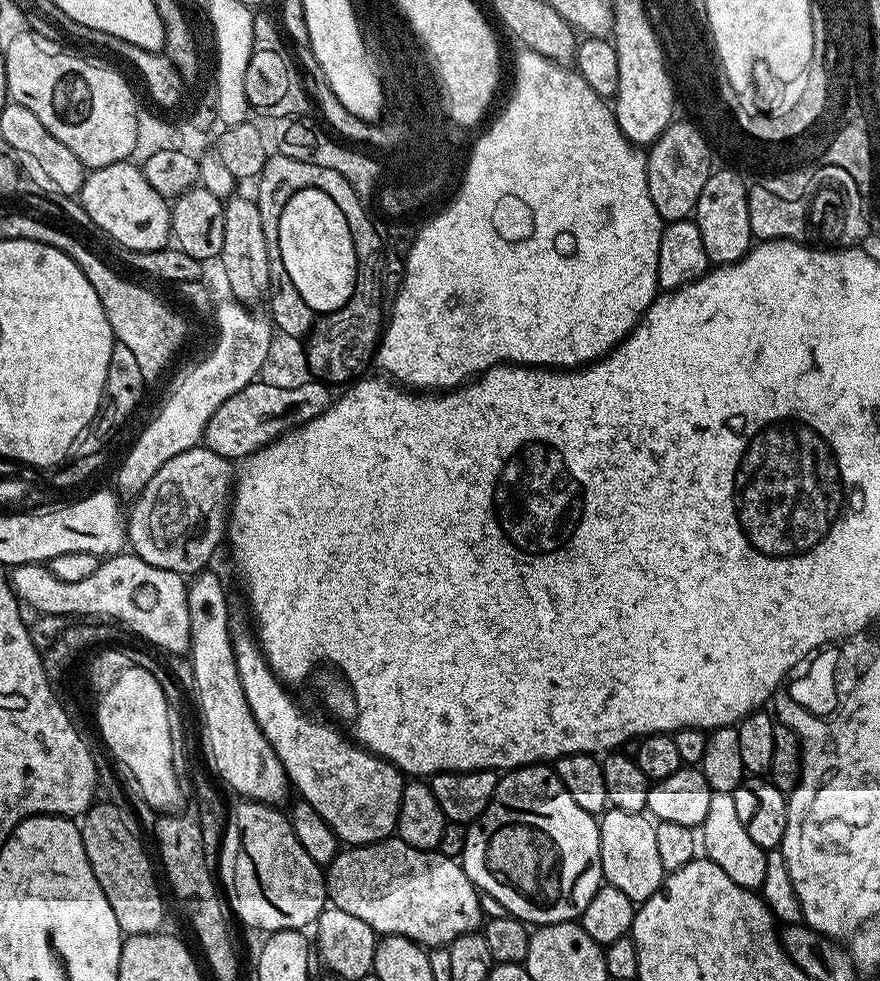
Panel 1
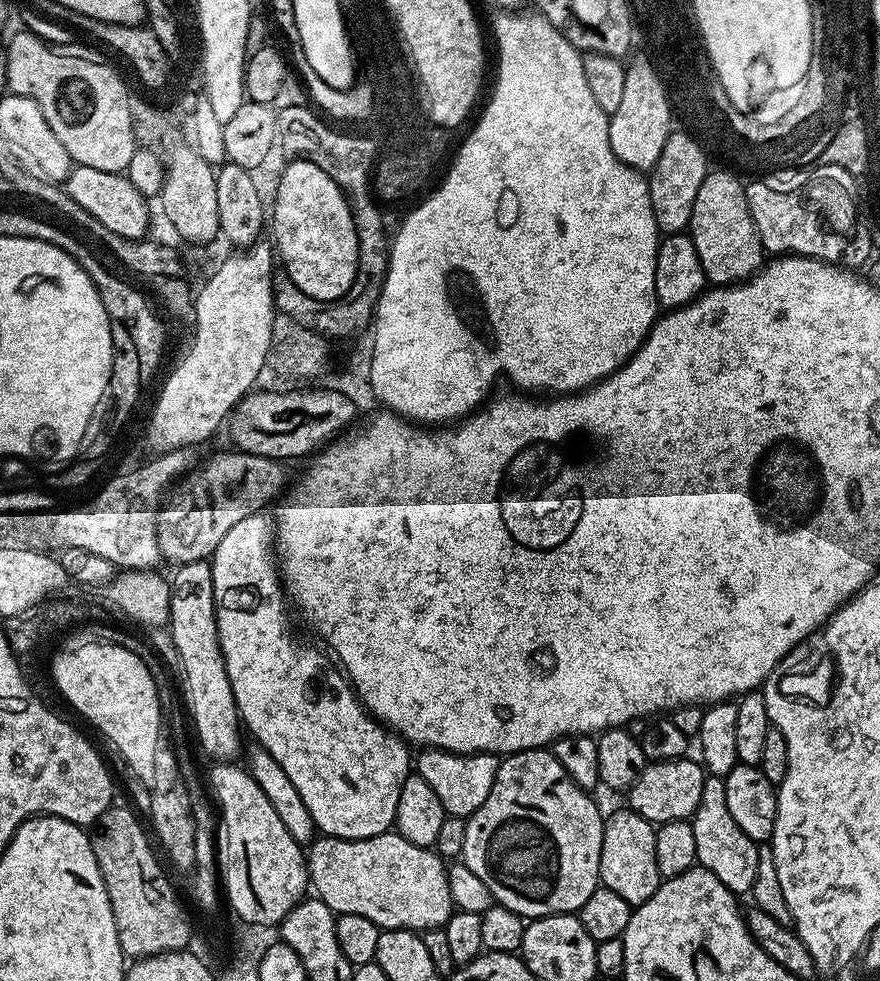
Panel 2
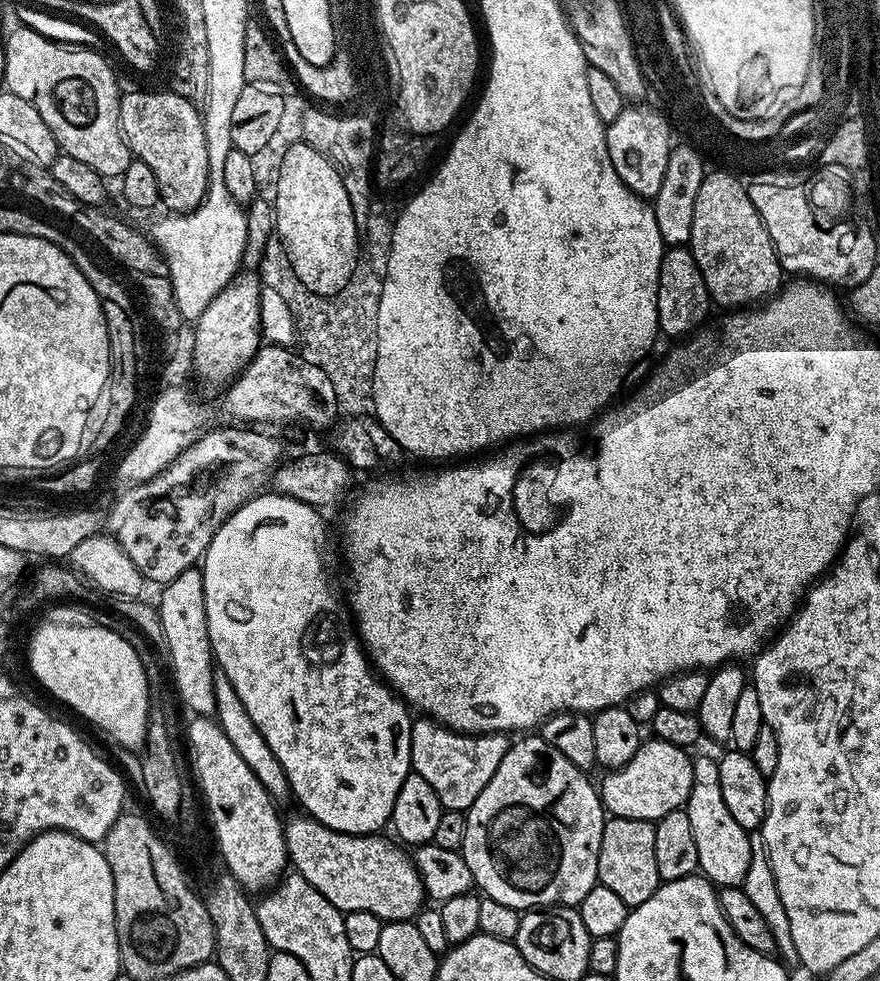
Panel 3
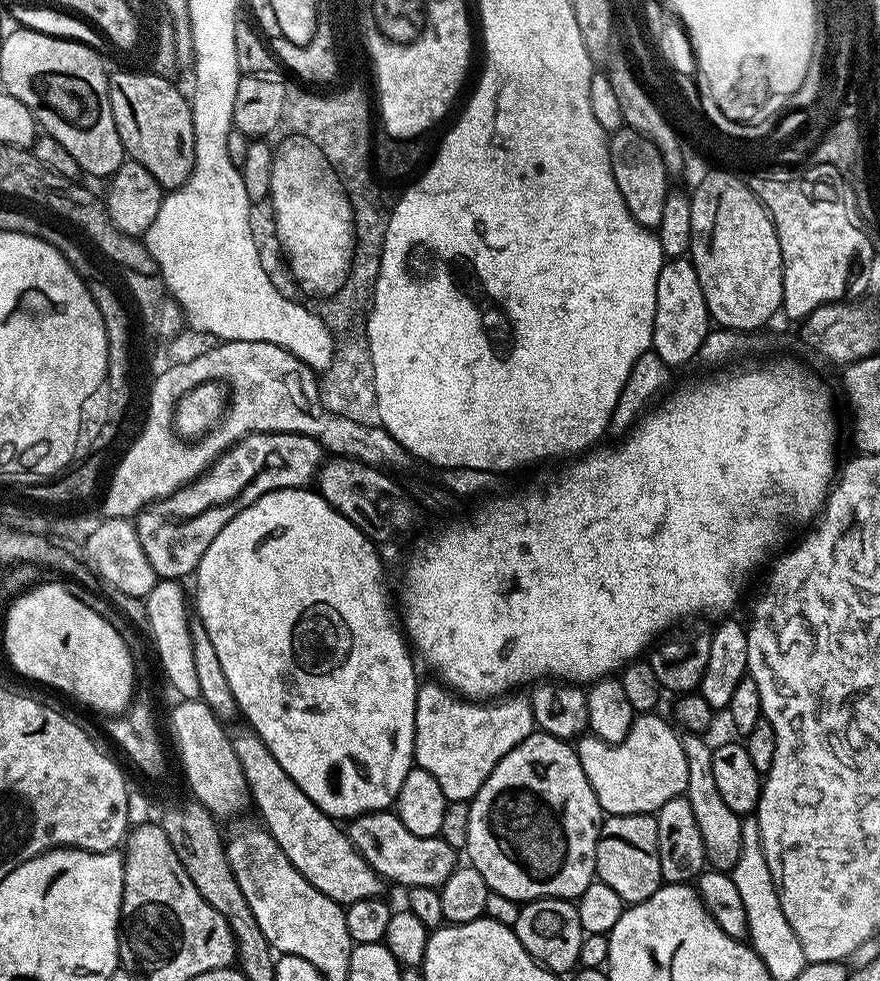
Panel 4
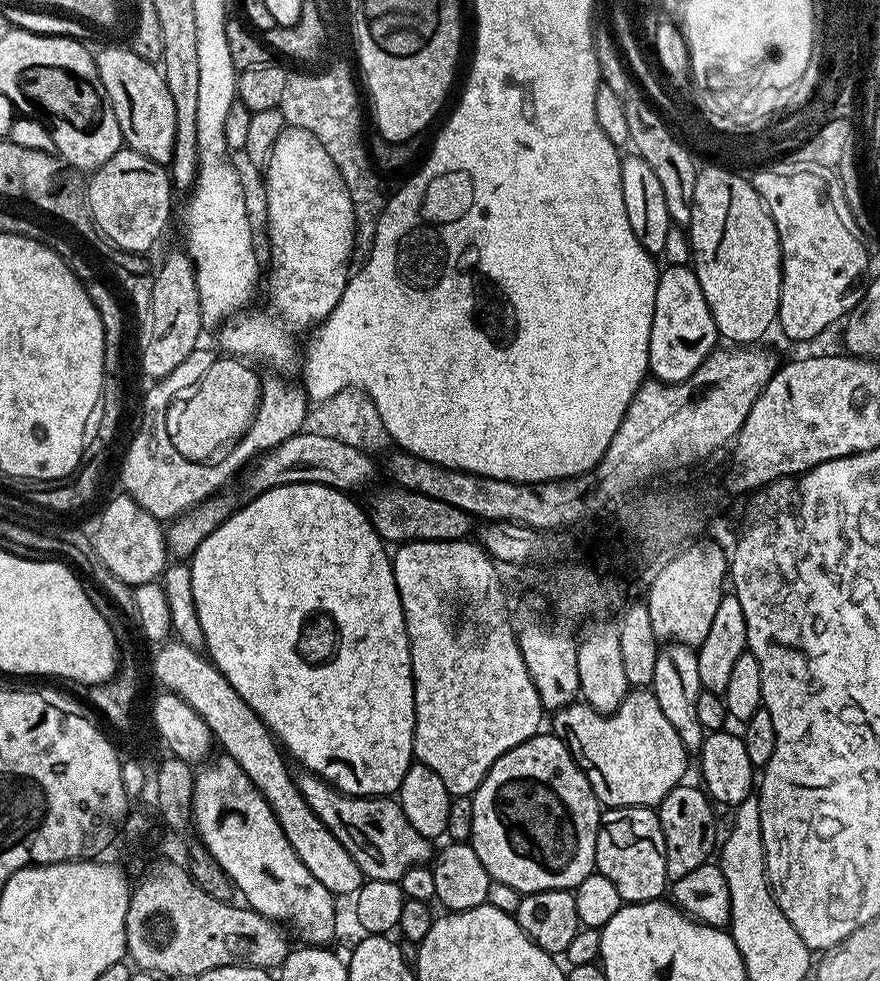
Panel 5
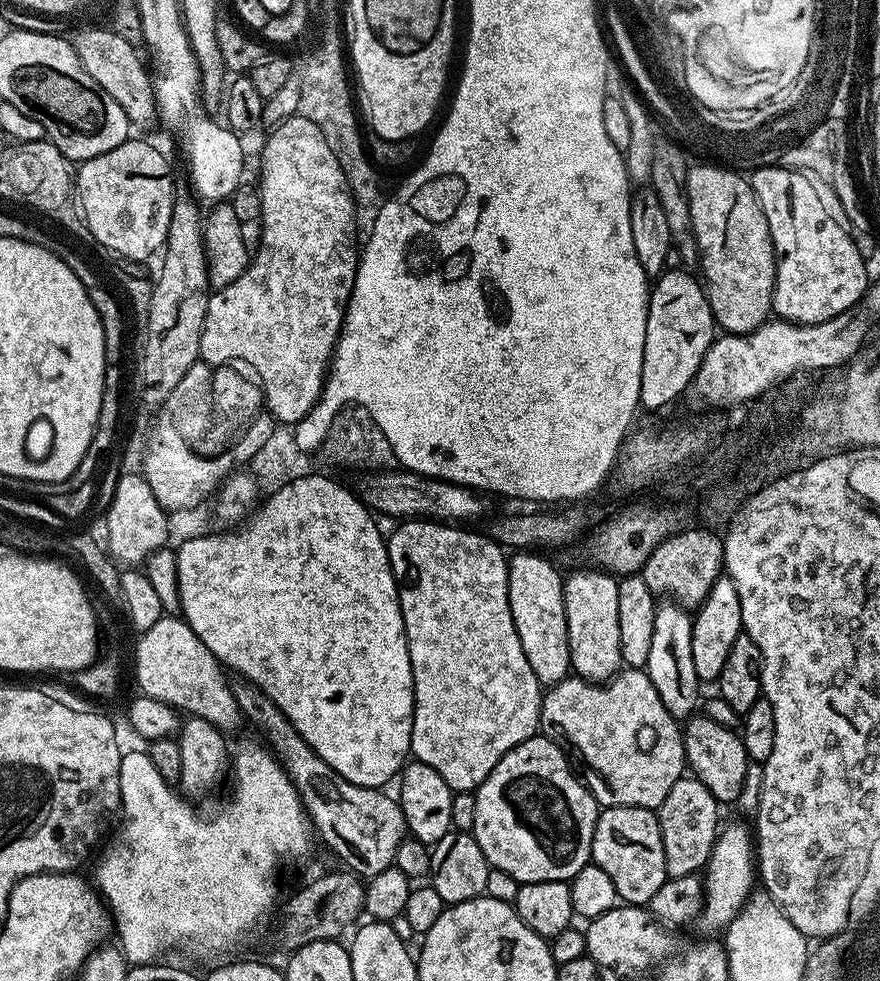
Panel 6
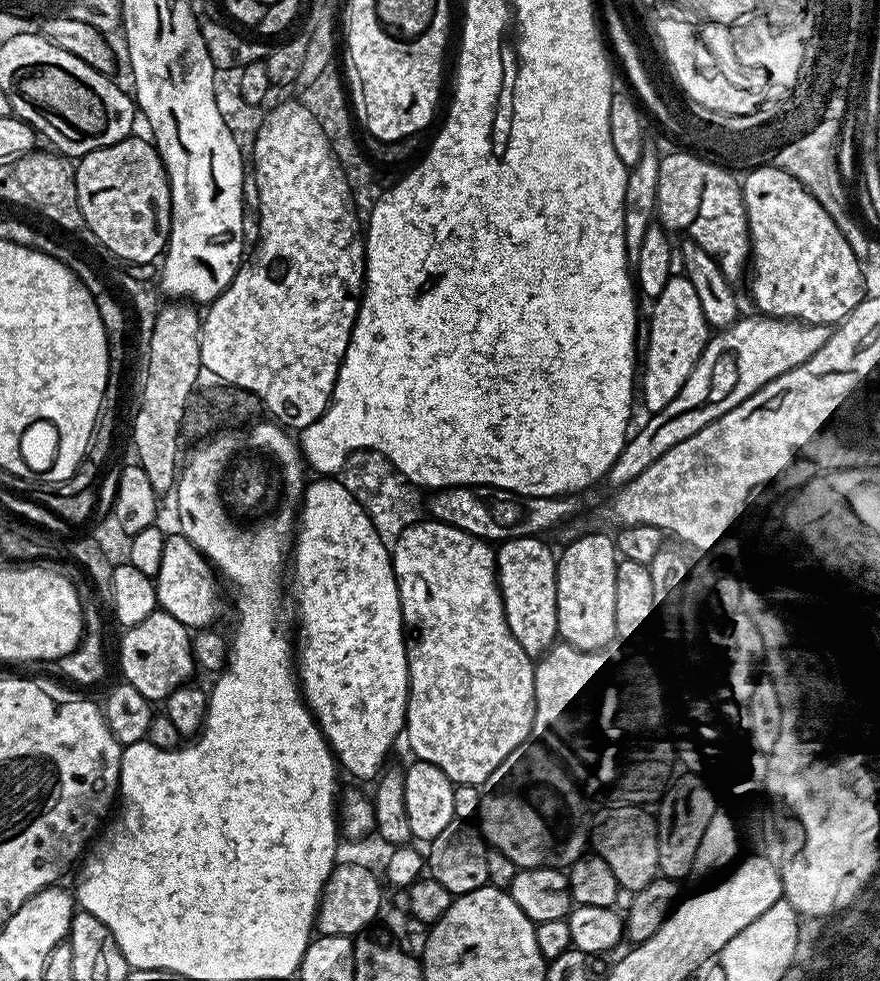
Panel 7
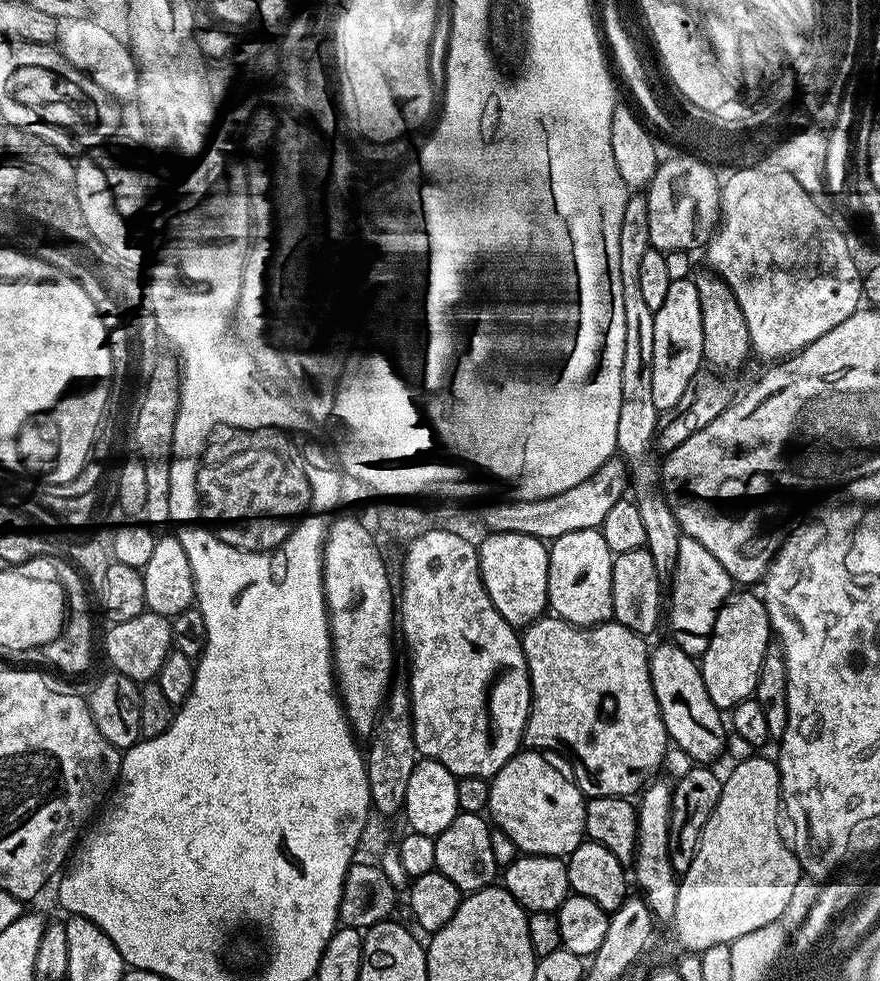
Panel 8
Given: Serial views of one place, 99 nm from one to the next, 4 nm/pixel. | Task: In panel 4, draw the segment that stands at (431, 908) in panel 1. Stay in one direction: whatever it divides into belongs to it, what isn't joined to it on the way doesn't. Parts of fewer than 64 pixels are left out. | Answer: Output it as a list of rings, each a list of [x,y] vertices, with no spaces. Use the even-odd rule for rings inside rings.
[[[251,730],[243,731],[232,736],[234,754],[238,754],[238,762],[242,762],[242,774],[248,783],[251,803],[254,808],[256,804],[257,810],[260,811],[260,816],[264,819],[261,820],[263,827],[267,828],[268,833],[274,838],[274,842],[278,842],[278,846],[282,846],[282,854],[286,854],[286,858],[290,858],[293,866],[335,904],[347,906],[362,898],[380,896],[383,893],[383,888],[386,887],[385,881],[367,864],[366,858],[351,843],[347,831],[331,816],[318,810],[318,806],[314,806],[314,802],[310,802],[310,798],[306,798],[306,794],[302,794],[302,790],[298,790],[294,778],[290,778],[286,774],[286,770],[282,770],[278,758],[274,758],[274,754],[270,754],[270,750],[262,742],[260,736]]]

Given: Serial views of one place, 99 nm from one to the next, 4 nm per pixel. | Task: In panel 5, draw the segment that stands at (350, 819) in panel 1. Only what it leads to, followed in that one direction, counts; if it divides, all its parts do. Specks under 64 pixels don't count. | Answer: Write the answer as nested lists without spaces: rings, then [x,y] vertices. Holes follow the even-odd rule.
[[[280,484],[253,495],[249,504],[233,511],[209,536],[198,545],[190,557],[194,582],[194,606],[198,606],[198,622],[202,622],[206,655],[230,686],[258,714],[272,731],[283,751],[301,764],[300,768],[328,781],[345,796],[391,797],[399,793],[406,770],[414,763],[412,739],[416,725],[414,682],[406,622],[398,586],[394,582],[392,556],[385,541],[368,520],[367,511],[352,501],[353,497],[321,484]]]

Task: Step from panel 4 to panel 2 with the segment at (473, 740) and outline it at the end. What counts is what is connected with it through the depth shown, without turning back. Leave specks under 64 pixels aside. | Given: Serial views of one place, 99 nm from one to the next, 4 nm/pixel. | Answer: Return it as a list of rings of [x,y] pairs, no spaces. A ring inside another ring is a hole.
[[[424,748],[421,756],[414,760],[415,775],[421,776],[434,790],[438,802],[442,802],[445,813],[450,816],[473,816],[486,802],[490,786],[500,769],[501,757],[490,752],[475,752],[467,756],[457,752],[447,752],[441,748]]]

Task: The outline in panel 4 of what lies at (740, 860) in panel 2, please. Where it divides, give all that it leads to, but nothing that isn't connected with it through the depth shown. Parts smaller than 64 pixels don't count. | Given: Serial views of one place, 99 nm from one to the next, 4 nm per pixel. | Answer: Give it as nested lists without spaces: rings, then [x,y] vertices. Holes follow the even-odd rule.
[[[688,734],[683,737],[684,753],[686,754],[686,795],[690,806],[694,809],[694,818],[698,821],[698,828],[702,830],[702,842],[704,843],[704,855],[707,863],[713,869],[730,870],[734,862],[738,862],[738,854],[742,852],[742,817],[722,799],[718,791],[718,781],[714,779],[714,758],[712,757],[713,745],[704,741],[700,734]]]

